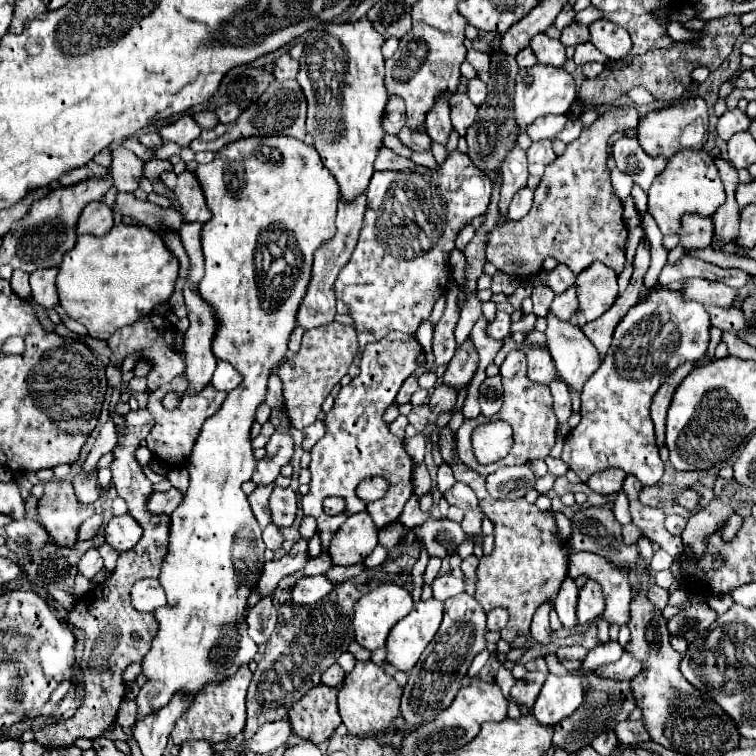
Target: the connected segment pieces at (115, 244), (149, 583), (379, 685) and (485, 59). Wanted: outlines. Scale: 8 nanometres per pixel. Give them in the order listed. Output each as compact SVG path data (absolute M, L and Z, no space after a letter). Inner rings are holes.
M121 223L103 237L77 237L75 247L65 253L59 265L55 285L65 313L85 325L91 337L109 339L117 329L147 317L171 297L177 265L175 255L153 229Z
M139 579L131 589L131 605L137 611L155 611L165 603L165 593L157 579Z
M357 661L351 673L345 673L345 681L339 689L339 713L351 735L367 737L385 731L399 715L403 689L397 681L385 673L385 669L373 661Z
M469 49L467 51L467 61L475 67L477 77L487 82L490 78L489 53L483 53L483 51L477 51L477 49Z

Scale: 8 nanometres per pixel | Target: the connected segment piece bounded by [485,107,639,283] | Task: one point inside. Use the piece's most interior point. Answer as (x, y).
(576, 217)

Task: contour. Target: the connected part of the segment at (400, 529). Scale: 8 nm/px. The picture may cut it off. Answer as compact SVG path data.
M395 521L387 527L383 527L379 530L379 545L383 545L387 551L395 549L395 545L399 543L401 537L405 537L411 529L405 527L401 521Z

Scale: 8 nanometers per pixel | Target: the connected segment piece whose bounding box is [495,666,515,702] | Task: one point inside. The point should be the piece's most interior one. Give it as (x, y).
(504, 678)

